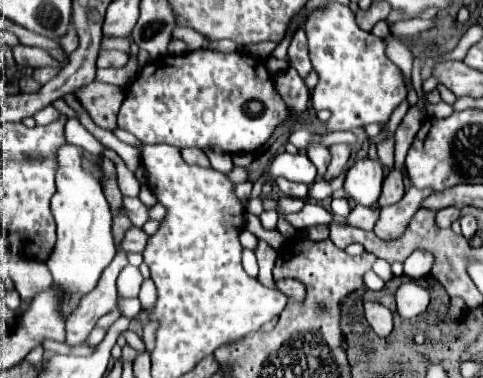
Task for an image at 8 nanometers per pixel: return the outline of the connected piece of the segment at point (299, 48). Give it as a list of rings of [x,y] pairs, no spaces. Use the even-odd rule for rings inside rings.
[[[302,28],[296,30],[296,34],[292,36],[292,42],[288,46],[288,60],[292,62],[292,68],[300,72],[302,78],[312,70],[312,64],[308,60],[308,42]]]

